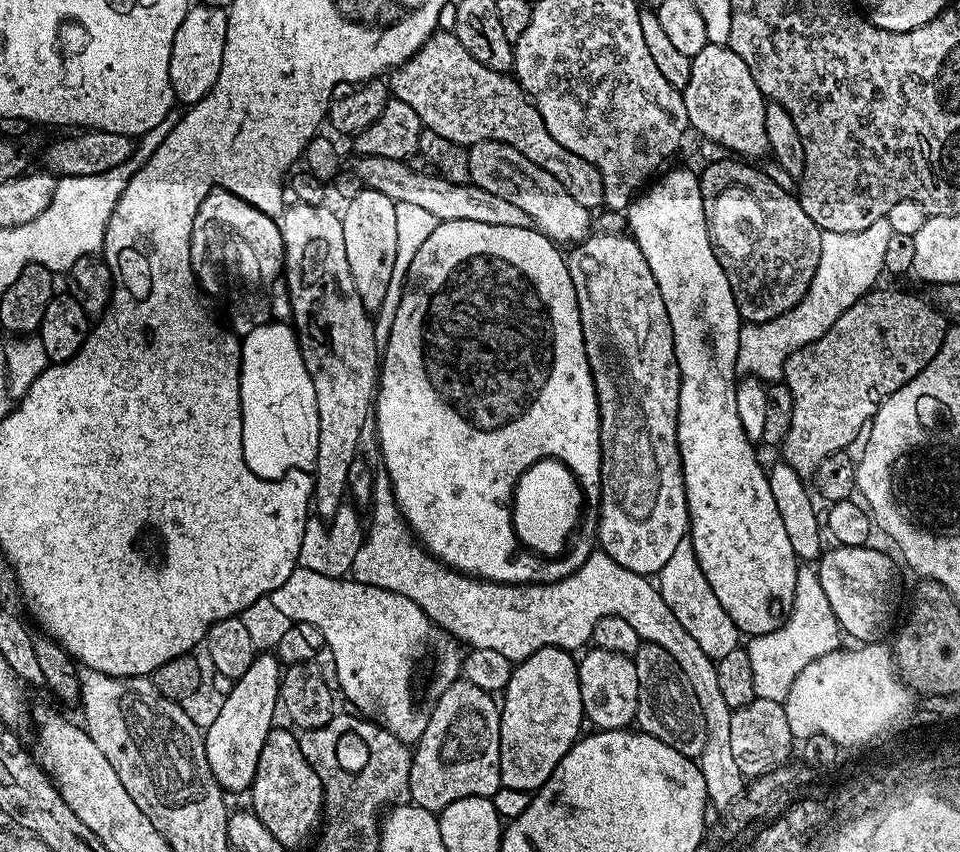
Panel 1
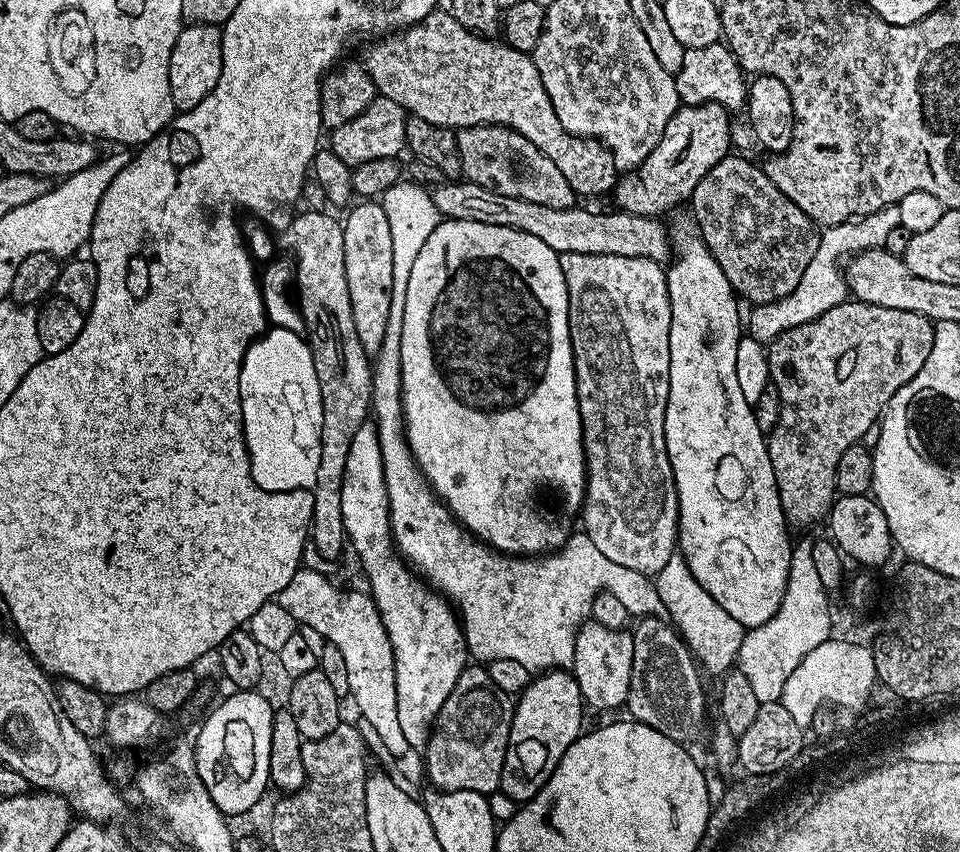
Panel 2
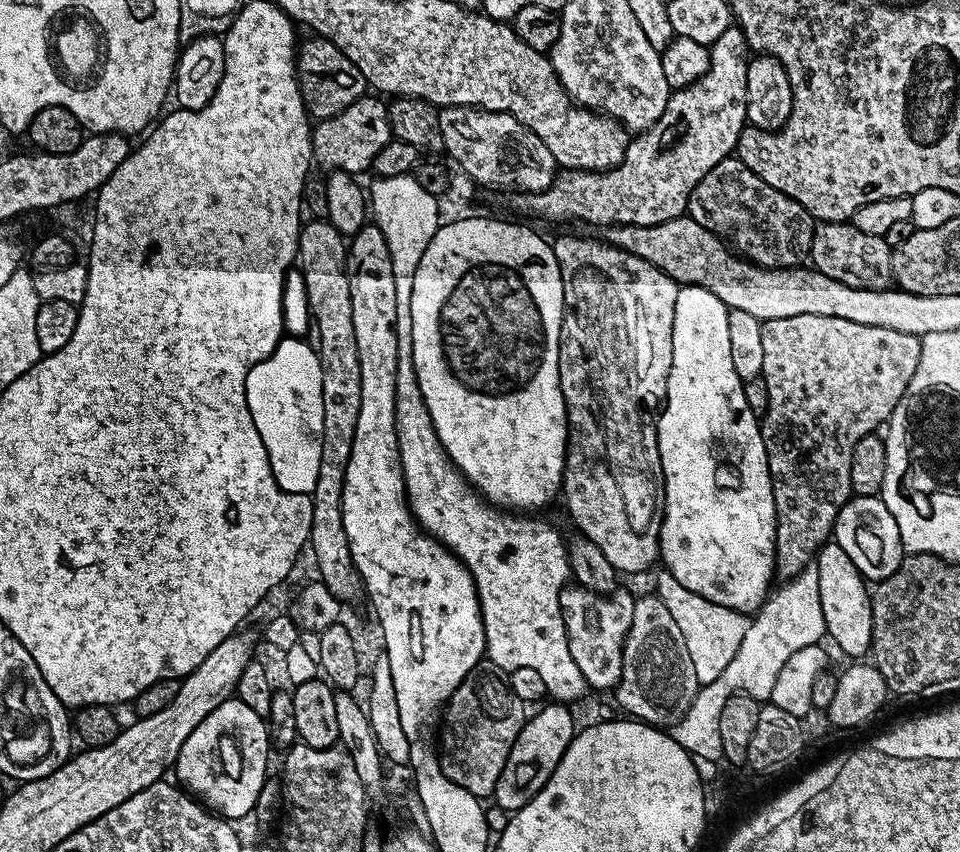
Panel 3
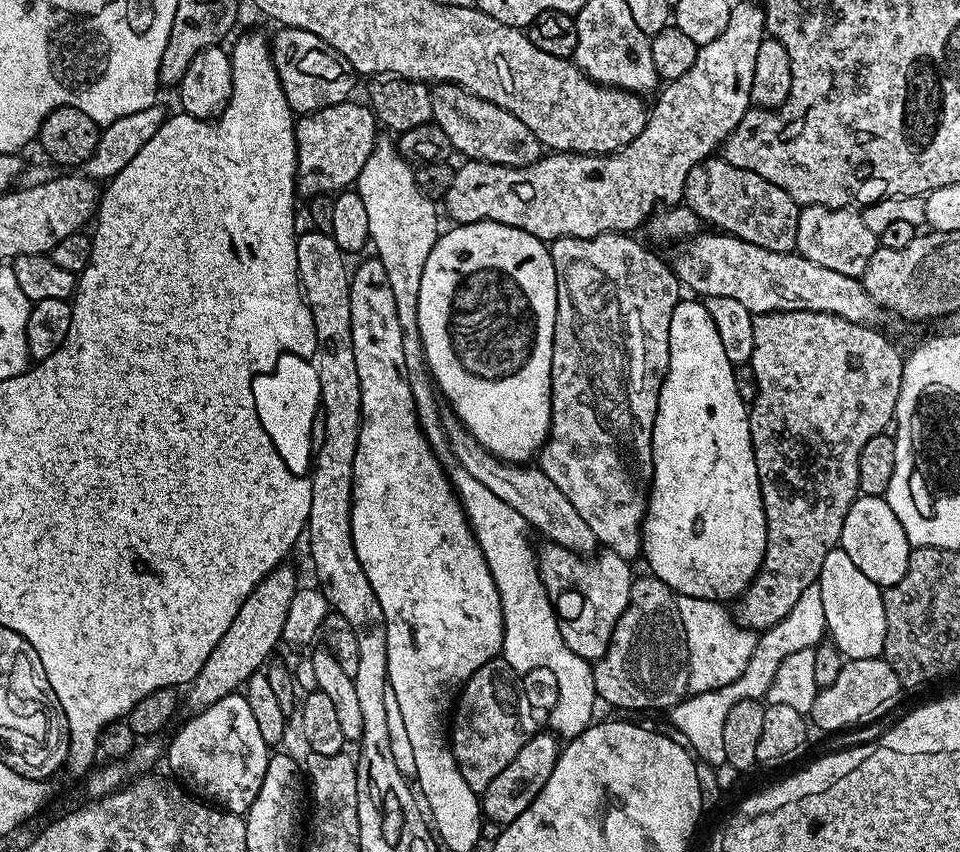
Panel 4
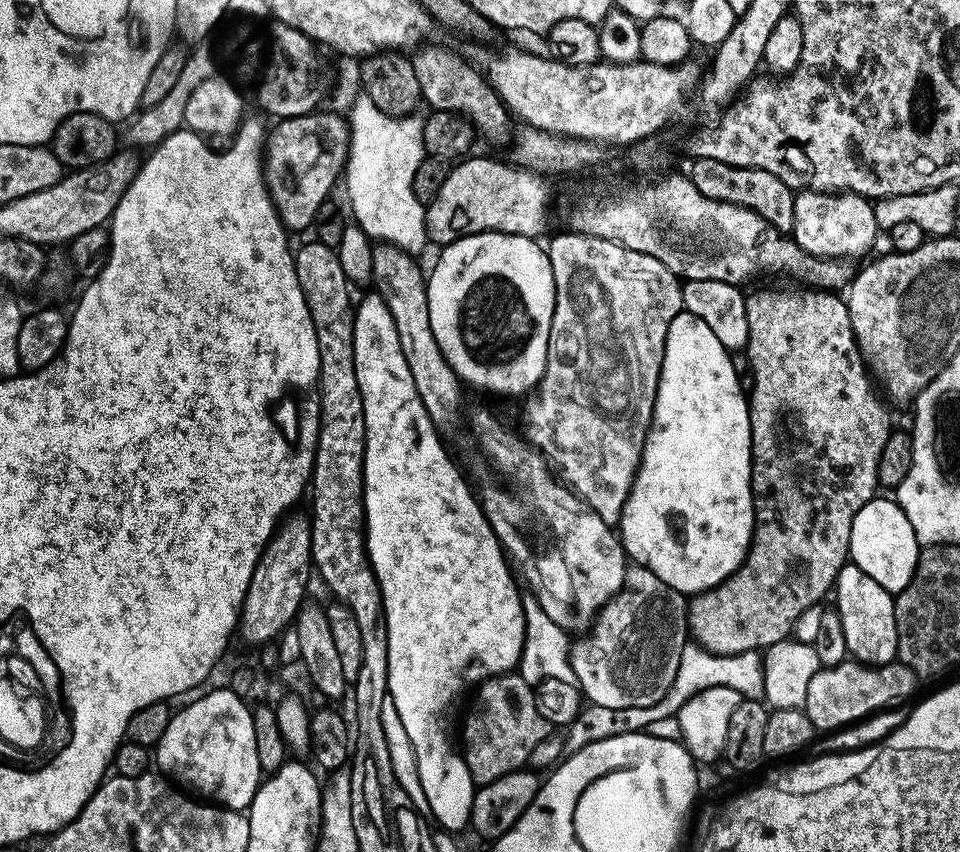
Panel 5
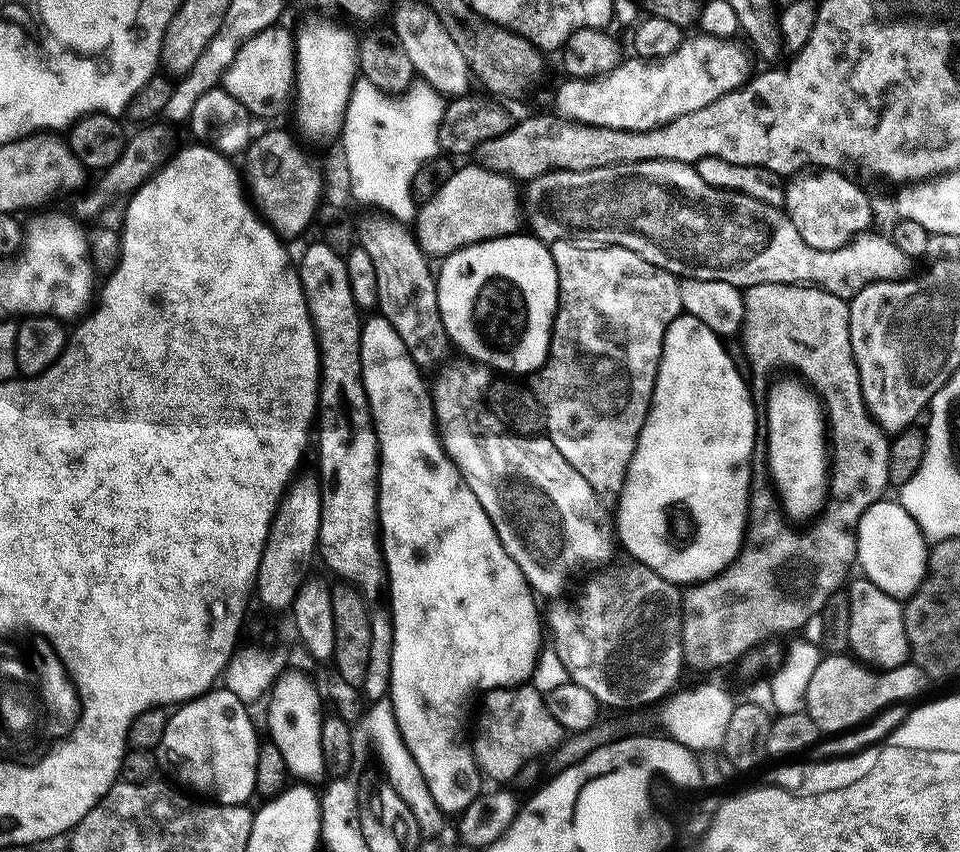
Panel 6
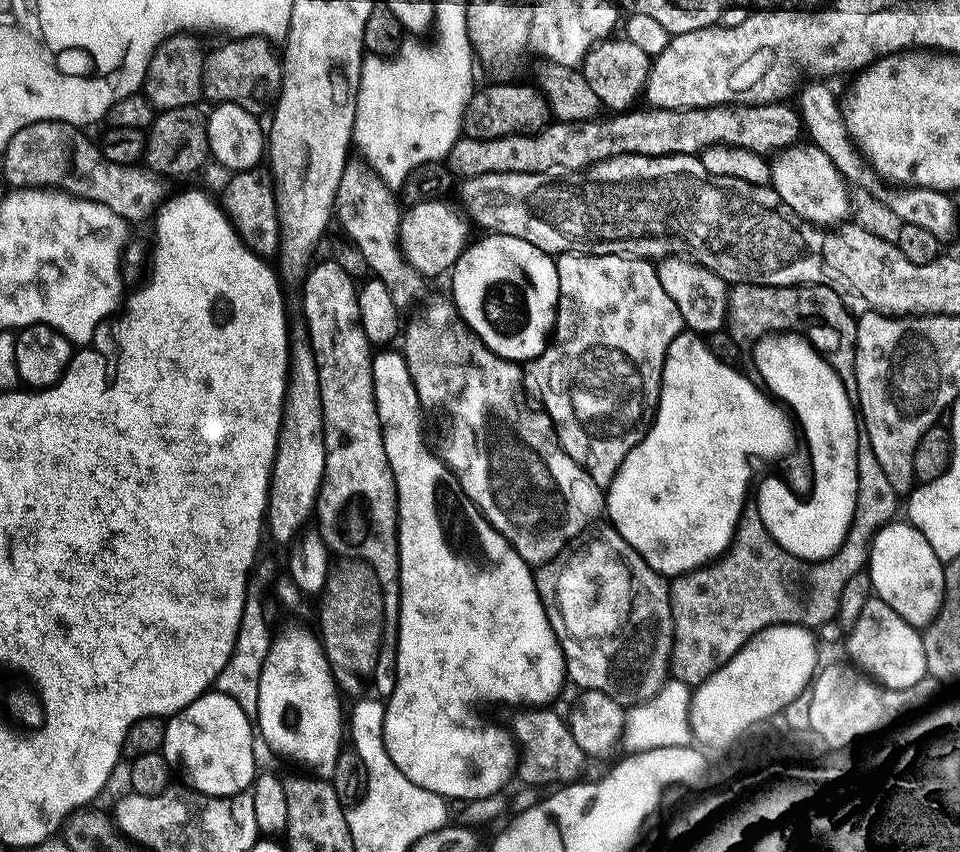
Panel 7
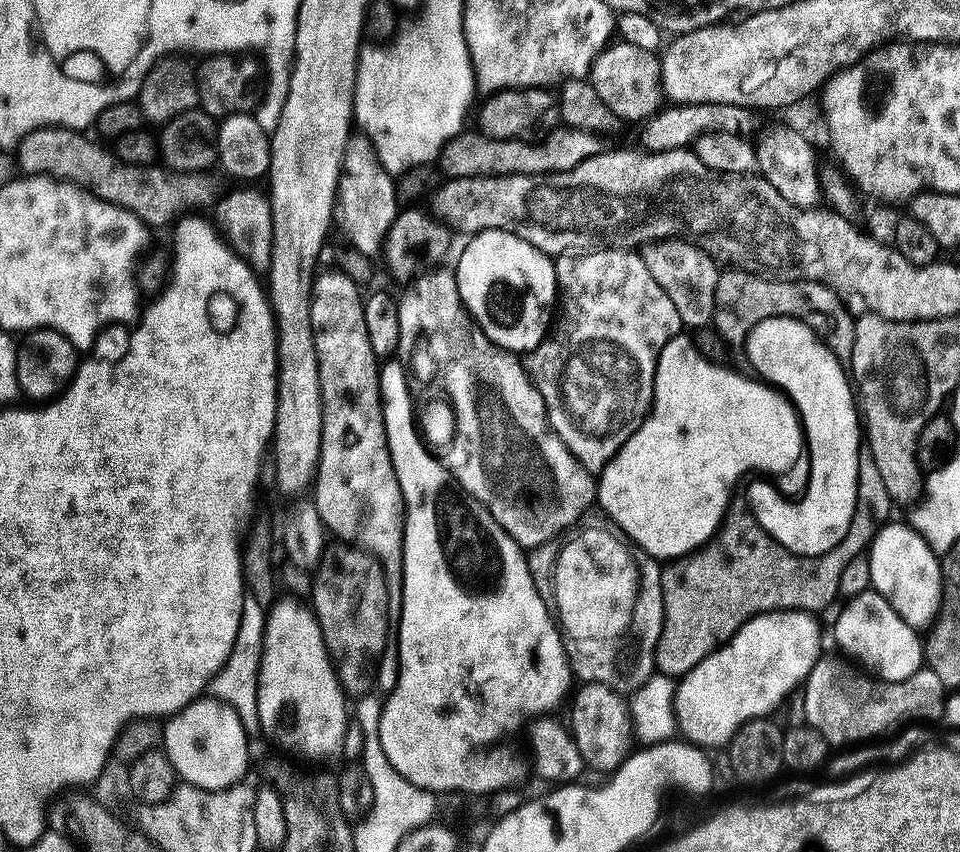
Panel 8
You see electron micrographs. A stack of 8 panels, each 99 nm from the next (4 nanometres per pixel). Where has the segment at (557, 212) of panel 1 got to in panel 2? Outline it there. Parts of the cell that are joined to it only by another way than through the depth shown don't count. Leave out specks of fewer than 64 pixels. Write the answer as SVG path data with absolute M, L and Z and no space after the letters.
M498 124L480 125L459 129L456 132L459 158L462 160L463 177L471 184L483 186L496 194L506 197L523 198L528 202L537 202L542 206L551 206L555 209L568 209L575 207L578 197L569 182L562 175L562 170L550 158L542 154L528 138L518 134L512 128L502 127Z

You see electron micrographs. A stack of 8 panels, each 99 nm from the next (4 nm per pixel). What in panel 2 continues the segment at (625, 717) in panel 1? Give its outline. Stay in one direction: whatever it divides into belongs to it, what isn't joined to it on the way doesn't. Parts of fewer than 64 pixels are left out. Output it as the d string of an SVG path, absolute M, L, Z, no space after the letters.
M585 622L576 629L574 662L571 673L575 676L585 705L592 708L620 708L628 703L630 674L634 670L634 638L631 631L606 630L606 626Z

